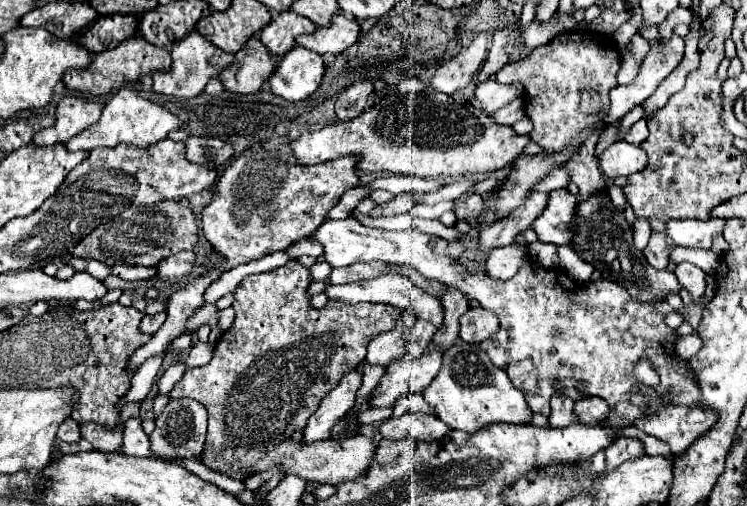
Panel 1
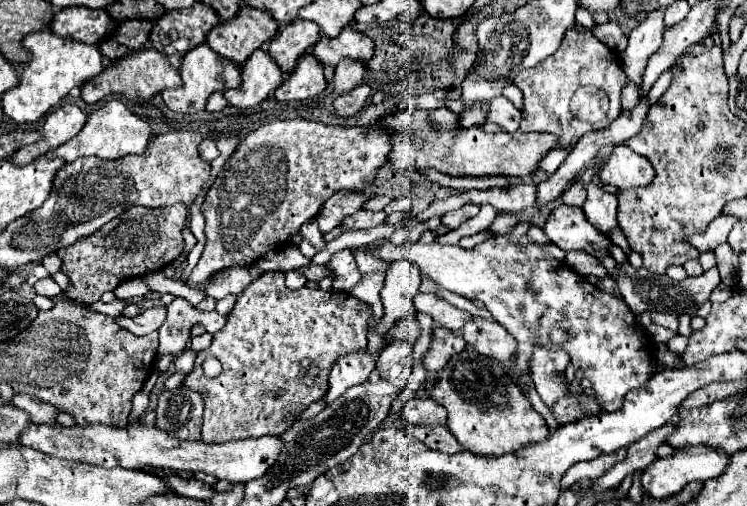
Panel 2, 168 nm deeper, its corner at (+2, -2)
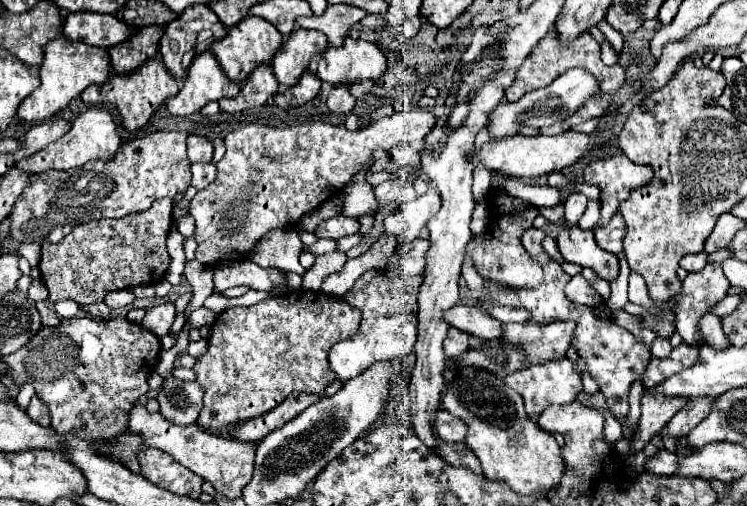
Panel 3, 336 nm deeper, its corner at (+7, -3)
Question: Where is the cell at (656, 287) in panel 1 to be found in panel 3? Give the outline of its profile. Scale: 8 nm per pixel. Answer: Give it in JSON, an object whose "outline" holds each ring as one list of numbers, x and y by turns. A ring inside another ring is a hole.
{"outline":[[708,263,702,271,686,275,686,279,682,281,682,295,674,303,676,305,676,321,678,321,676,329,678,329,678,333,680,333,680,337,682,337,684,343,698,345,698,347,704,343,704,337,700,333,698,323,700,323,700,319,706,313,710,313,726,297,728,289,730,289,730,281,722,273,722,265,720,263]]}

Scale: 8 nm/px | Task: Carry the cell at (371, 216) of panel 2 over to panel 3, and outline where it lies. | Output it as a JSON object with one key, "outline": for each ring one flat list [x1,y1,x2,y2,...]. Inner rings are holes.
{"outline":[[338,215,338,217,334,217,334,219,322,221,322,223,316,227,314,235,316,235,318,239,340,239,340,237,344,237,344,235,356,233,358,227,360,227,358,219,352,219,352,217,346,217,346,215]]}

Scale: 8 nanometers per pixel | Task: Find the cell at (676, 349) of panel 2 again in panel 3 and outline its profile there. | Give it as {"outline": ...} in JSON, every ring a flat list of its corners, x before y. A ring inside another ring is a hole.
{"outline":[[656,337,650,351,654,357,668,357,672,351,672,345,670,345,670,341,660,341,660,337]]}

